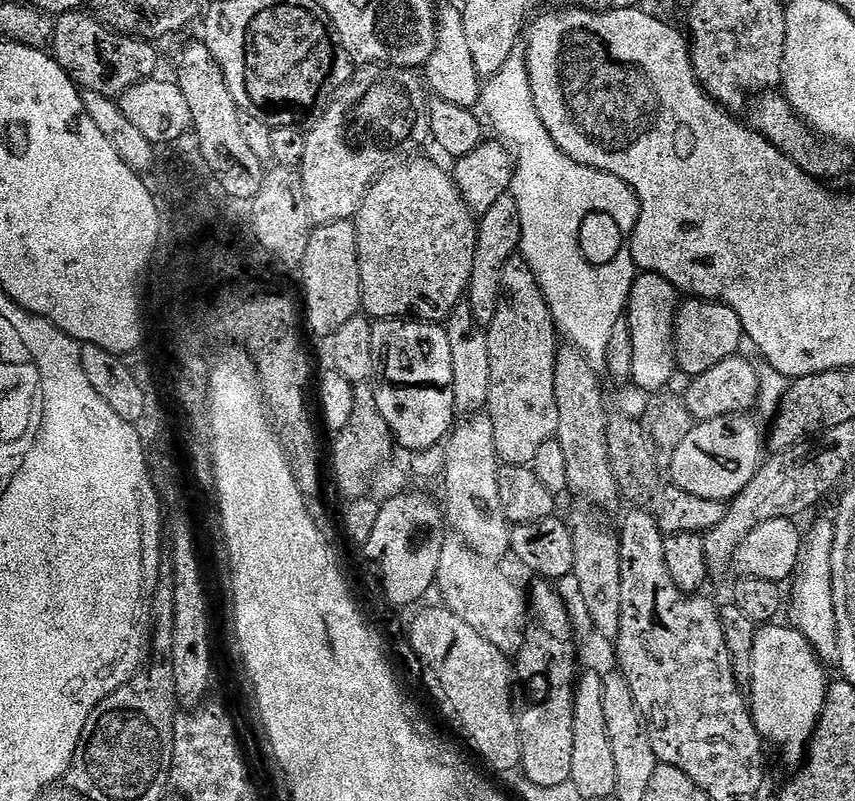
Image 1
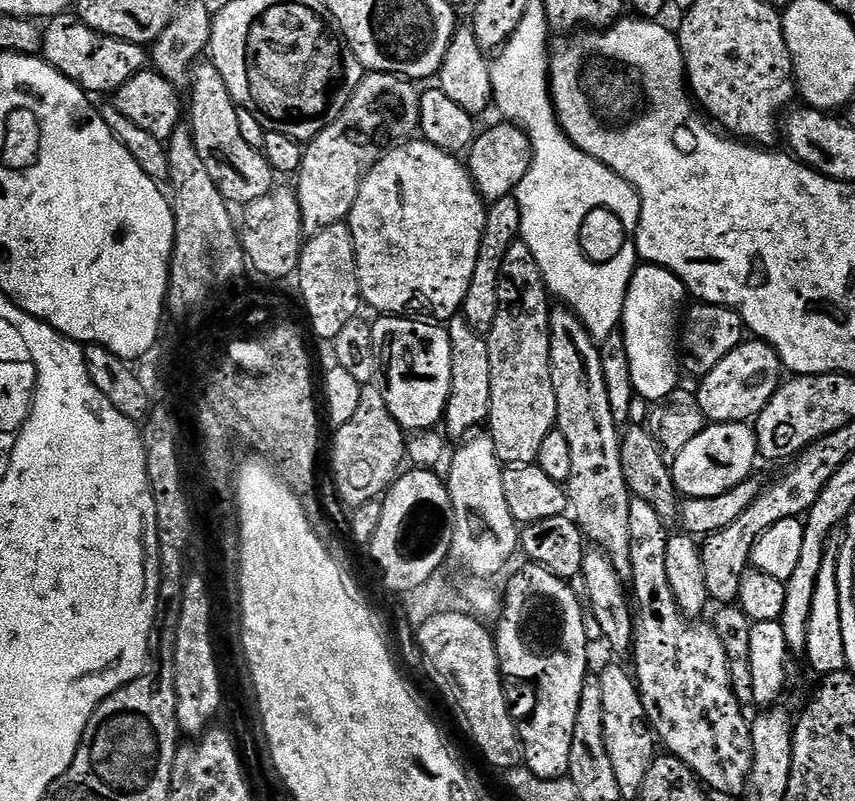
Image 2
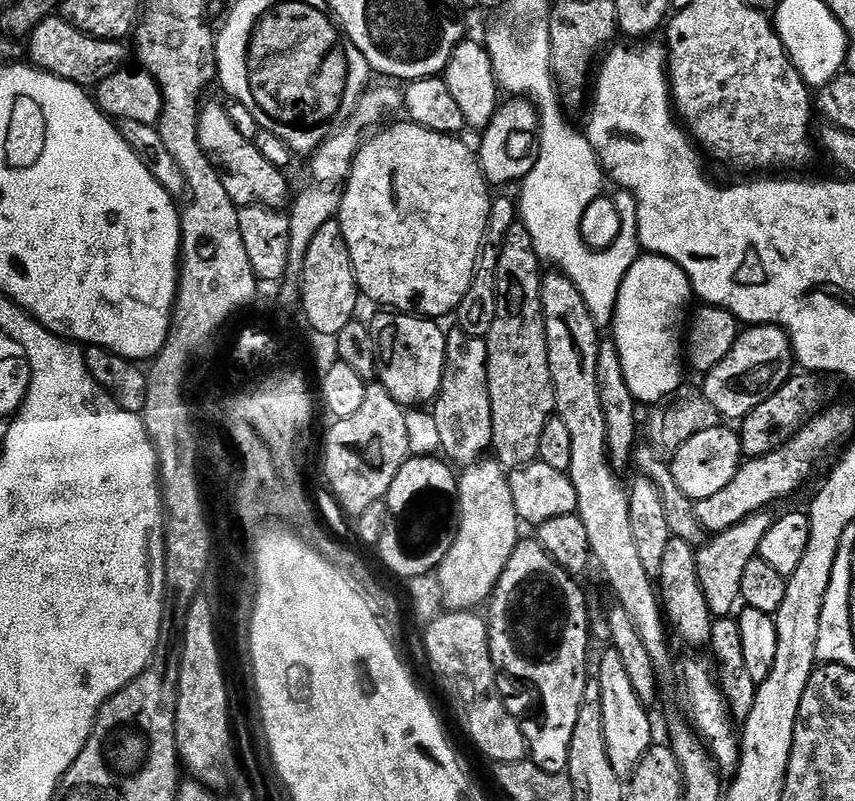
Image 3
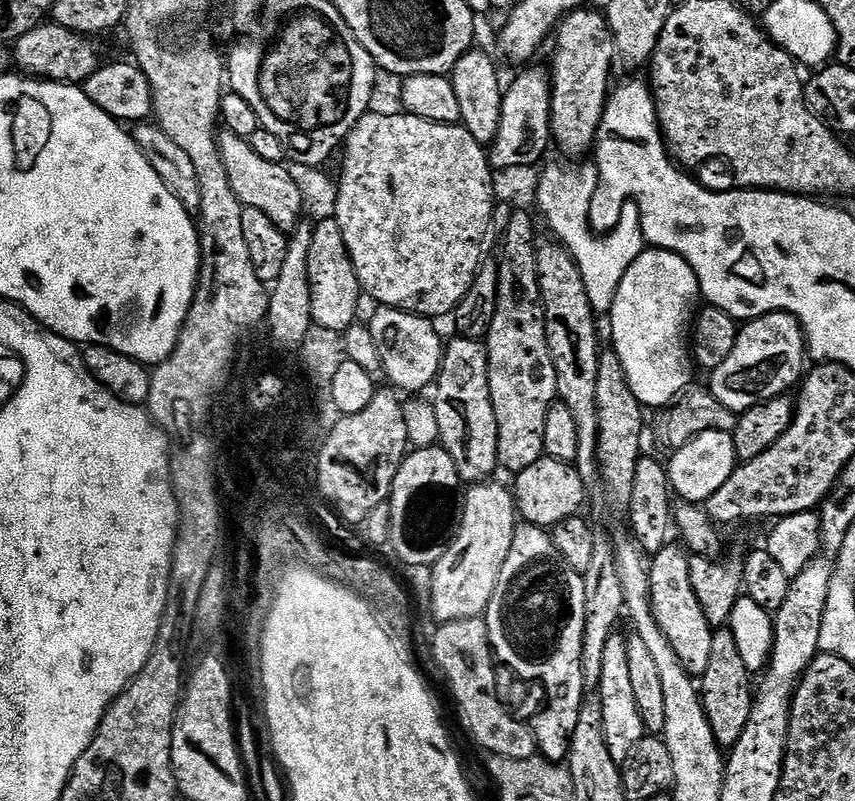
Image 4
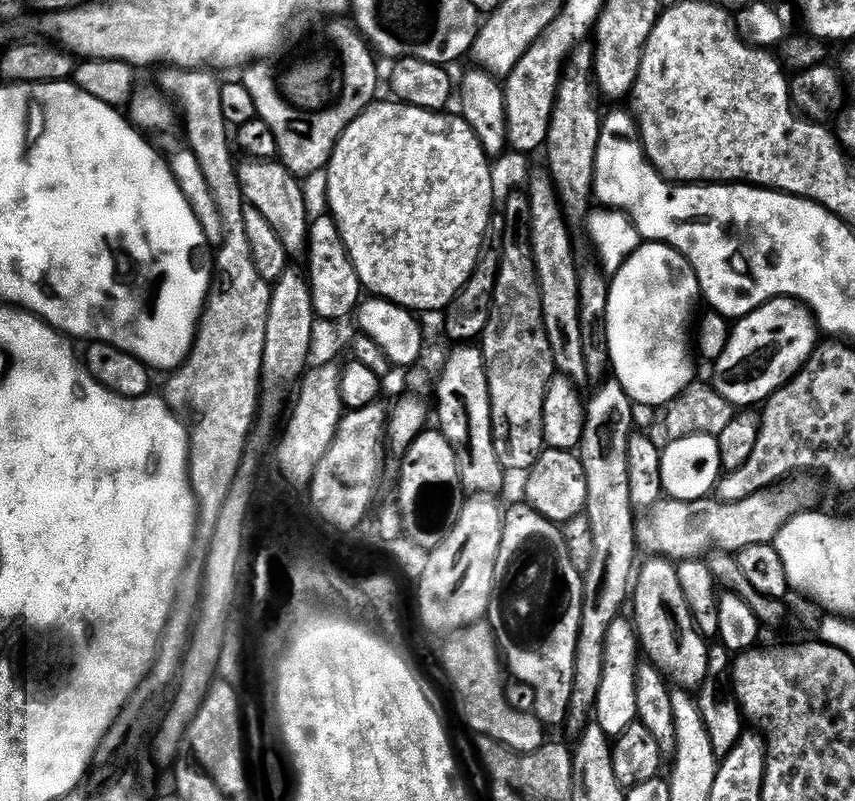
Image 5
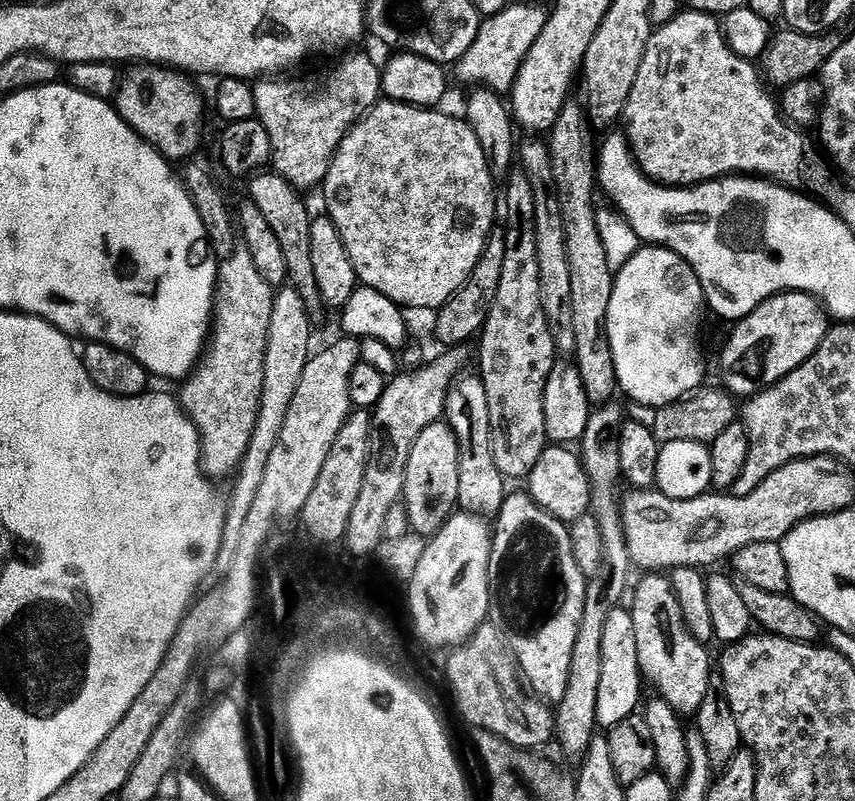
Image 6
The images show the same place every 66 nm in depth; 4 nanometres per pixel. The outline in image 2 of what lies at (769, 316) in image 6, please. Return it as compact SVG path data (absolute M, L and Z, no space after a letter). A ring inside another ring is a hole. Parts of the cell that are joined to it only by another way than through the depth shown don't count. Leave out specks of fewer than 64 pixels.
M748 338L699 381L696 400L702 406L705 421L714 424L743 424L755 421L782 383L782 365L778 354L762 340Z

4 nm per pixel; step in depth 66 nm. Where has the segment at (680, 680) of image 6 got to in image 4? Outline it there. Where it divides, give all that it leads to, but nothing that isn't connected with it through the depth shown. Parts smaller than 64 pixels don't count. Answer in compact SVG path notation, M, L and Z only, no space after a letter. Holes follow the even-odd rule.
M669 542L662 550L654 553L647 569L650 578L652 613L658 626L662 626L662 634L666 634L670 646L674 646L674 654L678 654L678 662L682 662L689 676L700 678L709 665L714 629L706 614L702 614L698 594L694 594L694 585L690 582L688 557L689 553L679 543Z

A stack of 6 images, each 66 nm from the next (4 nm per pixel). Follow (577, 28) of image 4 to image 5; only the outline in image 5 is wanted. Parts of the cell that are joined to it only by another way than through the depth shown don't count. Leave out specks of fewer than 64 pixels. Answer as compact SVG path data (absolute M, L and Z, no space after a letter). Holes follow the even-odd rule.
M584 42L572 51L560 80L560 89L554 102L548 131L547 171L552 177L559 198L569 208L584 208L594 200L596 182L596 155L602 112L596 109L598 88L594 83L594 48Z

